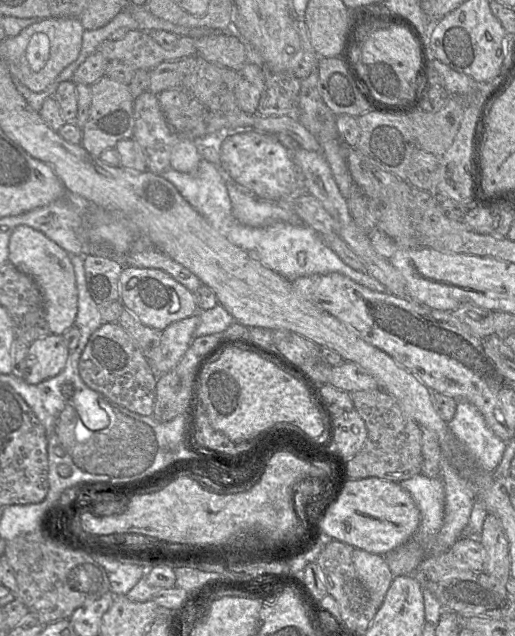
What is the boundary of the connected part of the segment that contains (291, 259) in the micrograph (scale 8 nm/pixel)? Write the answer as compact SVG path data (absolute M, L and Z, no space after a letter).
M200 146L202 160L195 171L182 173L169 169L161 176L171 182L185 200L201 214L209 224L232 244L246 250L263 265L292 281L298 277L340 273L354 282L371 290L386 293L386 287L367 272L360 272L346 265L330 249L322 236L307 225L292 225L277 222L262 227L250 227L238 222L232 213L232 204L228 195L226 173L221 167L220 154L212 146Z

